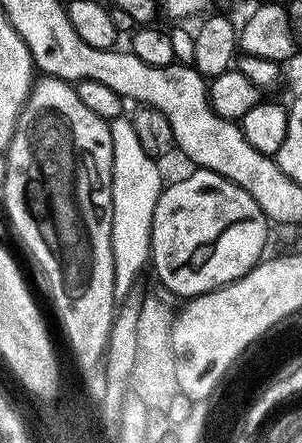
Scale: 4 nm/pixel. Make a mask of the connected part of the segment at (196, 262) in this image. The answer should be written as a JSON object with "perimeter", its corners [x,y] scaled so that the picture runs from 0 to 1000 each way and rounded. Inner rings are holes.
{"perimeter":[[[652,379],[626,404],[553,418],[533,433],[497,524],[497,591],[563,661],[639,675],[821,619],[864,589],[887,510],[891,494],[808,424]]]}

